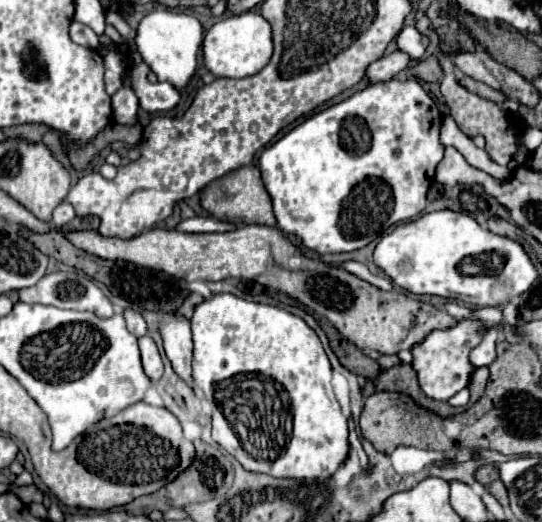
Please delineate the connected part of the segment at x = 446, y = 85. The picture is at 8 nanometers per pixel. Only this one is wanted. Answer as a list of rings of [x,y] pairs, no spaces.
[[[440,53],[440,67],[444,71],[444,79],[440,83],[440,91],[442,97],[450,109],[450,117],[456,121],[456,125],[460,127],[460,131],[466,137],[476,137],[482,135],[486,139],[486,153],[490,155],[490,159],[498,165],[508,165],[508,161],[514,157],[516,153],[516,137],[518,137],[518,125],[514,123],[514,119],[510,119],[510,115],[502,109],[500,103],[492,103],[486,101],[474,93],[470,93],[468,89],[464,89],[454,73],[454,63],[450,61],[450,55]]]

